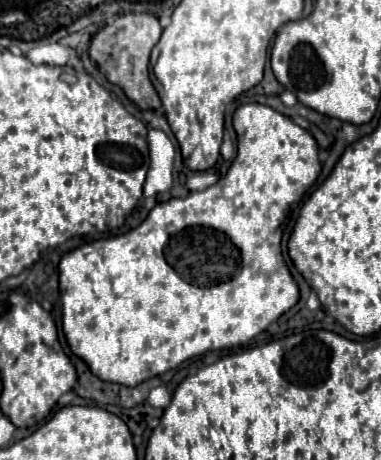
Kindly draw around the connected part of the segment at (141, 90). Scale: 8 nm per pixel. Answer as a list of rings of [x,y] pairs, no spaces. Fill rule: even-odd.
[[[126,13],[118,15],[112,23],[104,25],[90,39],[90,59],[100,67],[100,71],[108,77],[110,83],[124,89],[130,101],[134,101],[140,109],[160,109],[160,99],[150,81],[148,73],[148,57],[152,47],[158,43],[162,35],[162,27],[158,19],[150,13]]]

